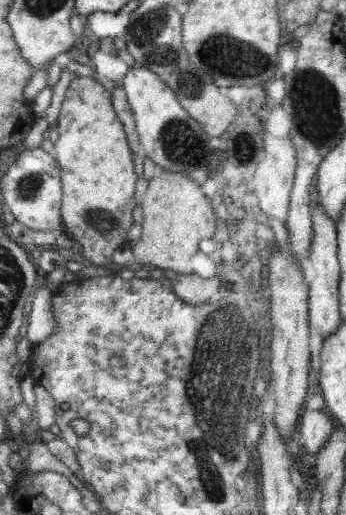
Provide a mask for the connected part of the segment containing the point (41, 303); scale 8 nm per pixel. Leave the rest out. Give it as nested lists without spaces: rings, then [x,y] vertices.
[[[42,287],[32,297],[32,310],[27,316],[24,331],[30,342],[46,341],[50,335],[56,333],[58,320],[52,312],[52,292],[48,287]]]

